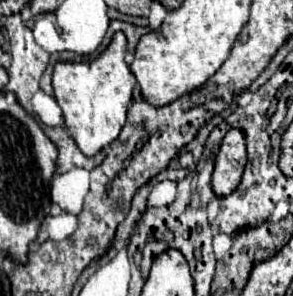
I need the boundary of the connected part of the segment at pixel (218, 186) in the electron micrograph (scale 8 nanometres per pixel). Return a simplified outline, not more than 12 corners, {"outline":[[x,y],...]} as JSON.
{"outline":[[229,129],[215,159],[213,191],[227,197],[247,163],[245,135]]}

